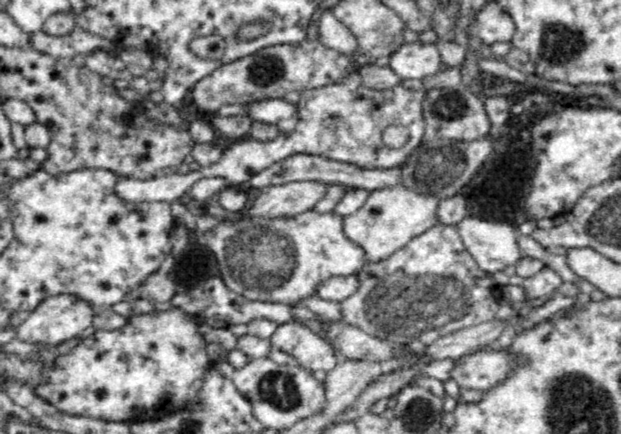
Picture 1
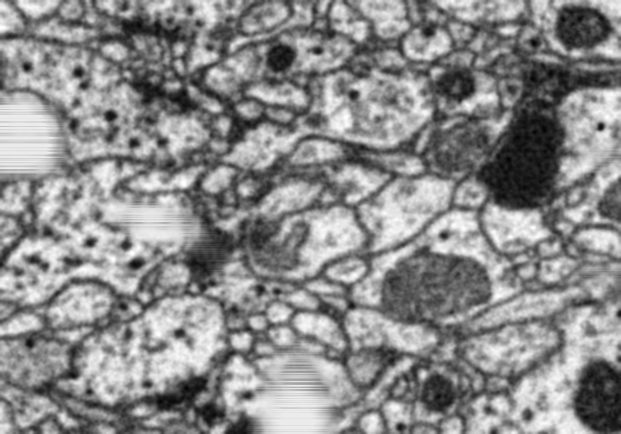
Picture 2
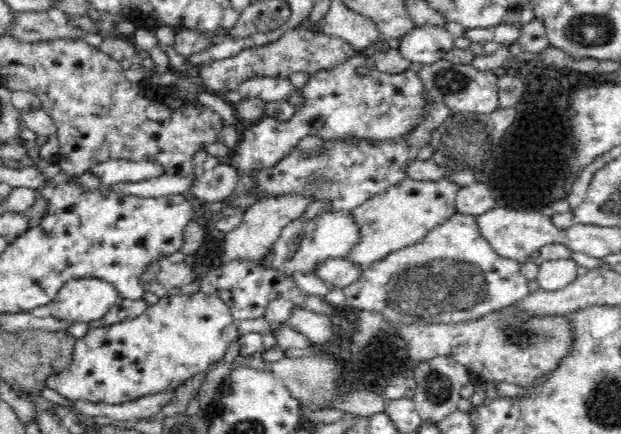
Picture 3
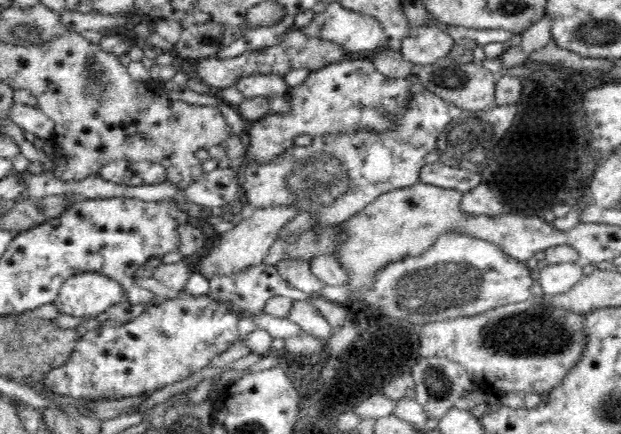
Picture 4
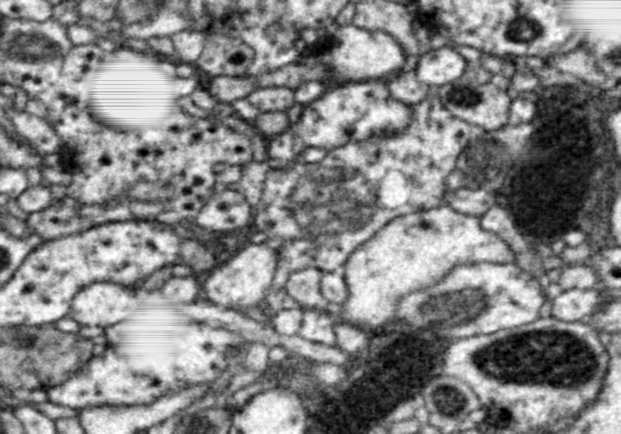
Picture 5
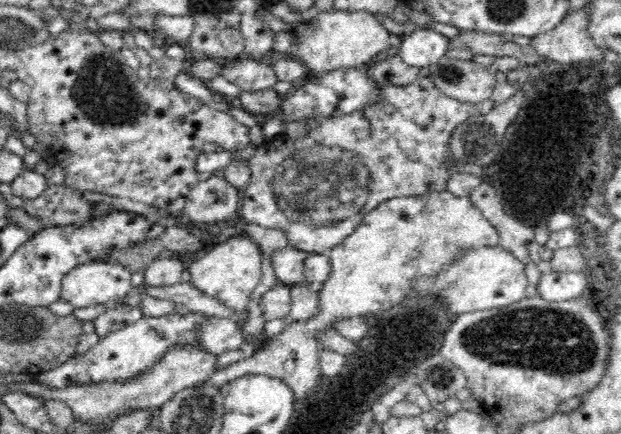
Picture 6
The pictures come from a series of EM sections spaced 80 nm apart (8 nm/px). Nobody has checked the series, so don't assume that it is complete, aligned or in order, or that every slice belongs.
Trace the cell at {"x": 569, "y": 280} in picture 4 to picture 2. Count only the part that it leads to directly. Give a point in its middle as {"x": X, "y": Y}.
{"x": 552, "y": 271}

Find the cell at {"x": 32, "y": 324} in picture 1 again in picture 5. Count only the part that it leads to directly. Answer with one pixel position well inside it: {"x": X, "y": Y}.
{"x": 100, "y": 304}

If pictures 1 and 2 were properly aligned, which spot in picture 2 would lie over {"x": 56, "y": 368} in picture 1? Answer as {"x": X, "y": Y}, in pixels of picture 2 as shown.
{"x": 75, "y": 358}

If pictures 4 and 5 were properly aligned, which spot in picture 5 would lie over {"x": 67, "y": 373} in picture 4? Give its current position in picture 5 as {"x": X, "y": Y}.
{"x": 77, "y": 388}

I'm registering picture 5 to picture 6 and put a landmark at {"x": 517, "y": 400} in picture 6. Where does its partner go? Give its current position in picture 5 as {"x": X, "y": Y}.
{"x": 527, "y": 422}

